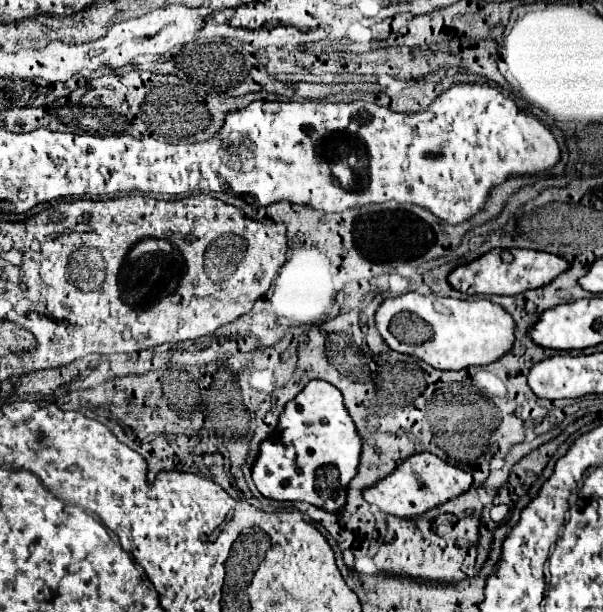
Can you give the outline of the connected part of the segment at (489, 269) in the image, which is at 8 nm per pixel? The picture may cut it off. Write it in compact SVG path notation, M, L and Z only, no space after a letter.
M498 248L498 250L492 250L492 252L476 258L470 264L462 264L456 270L452 270L448 276L448 282L464 294L484 294L484 296L508 294L508 296L514 296L514 294L522 294L526 290L542 288L542 286L550 284L558 274L566 272L568 268L570 268L570 264L556 254L538 252L538 250L520 250L520 248L514 248L514 250Z

